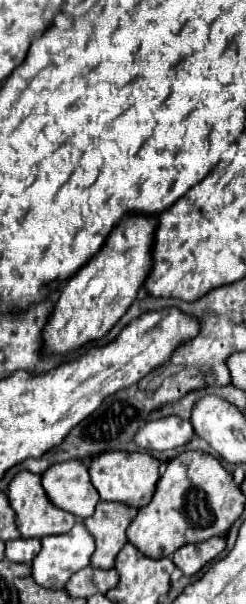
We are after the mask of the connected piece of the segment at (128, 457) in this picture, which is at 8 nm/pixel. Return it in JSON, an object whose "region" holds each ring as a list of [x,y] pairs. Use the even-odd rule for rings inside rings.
{"region":[[[109,451],[91,461],[89,473],[91,473],[91,483],[95,485],[103,501],[115,501],[139,509],[145,507],[153,497],[153,489],[159,479],[159,461],[147,453]]]}

